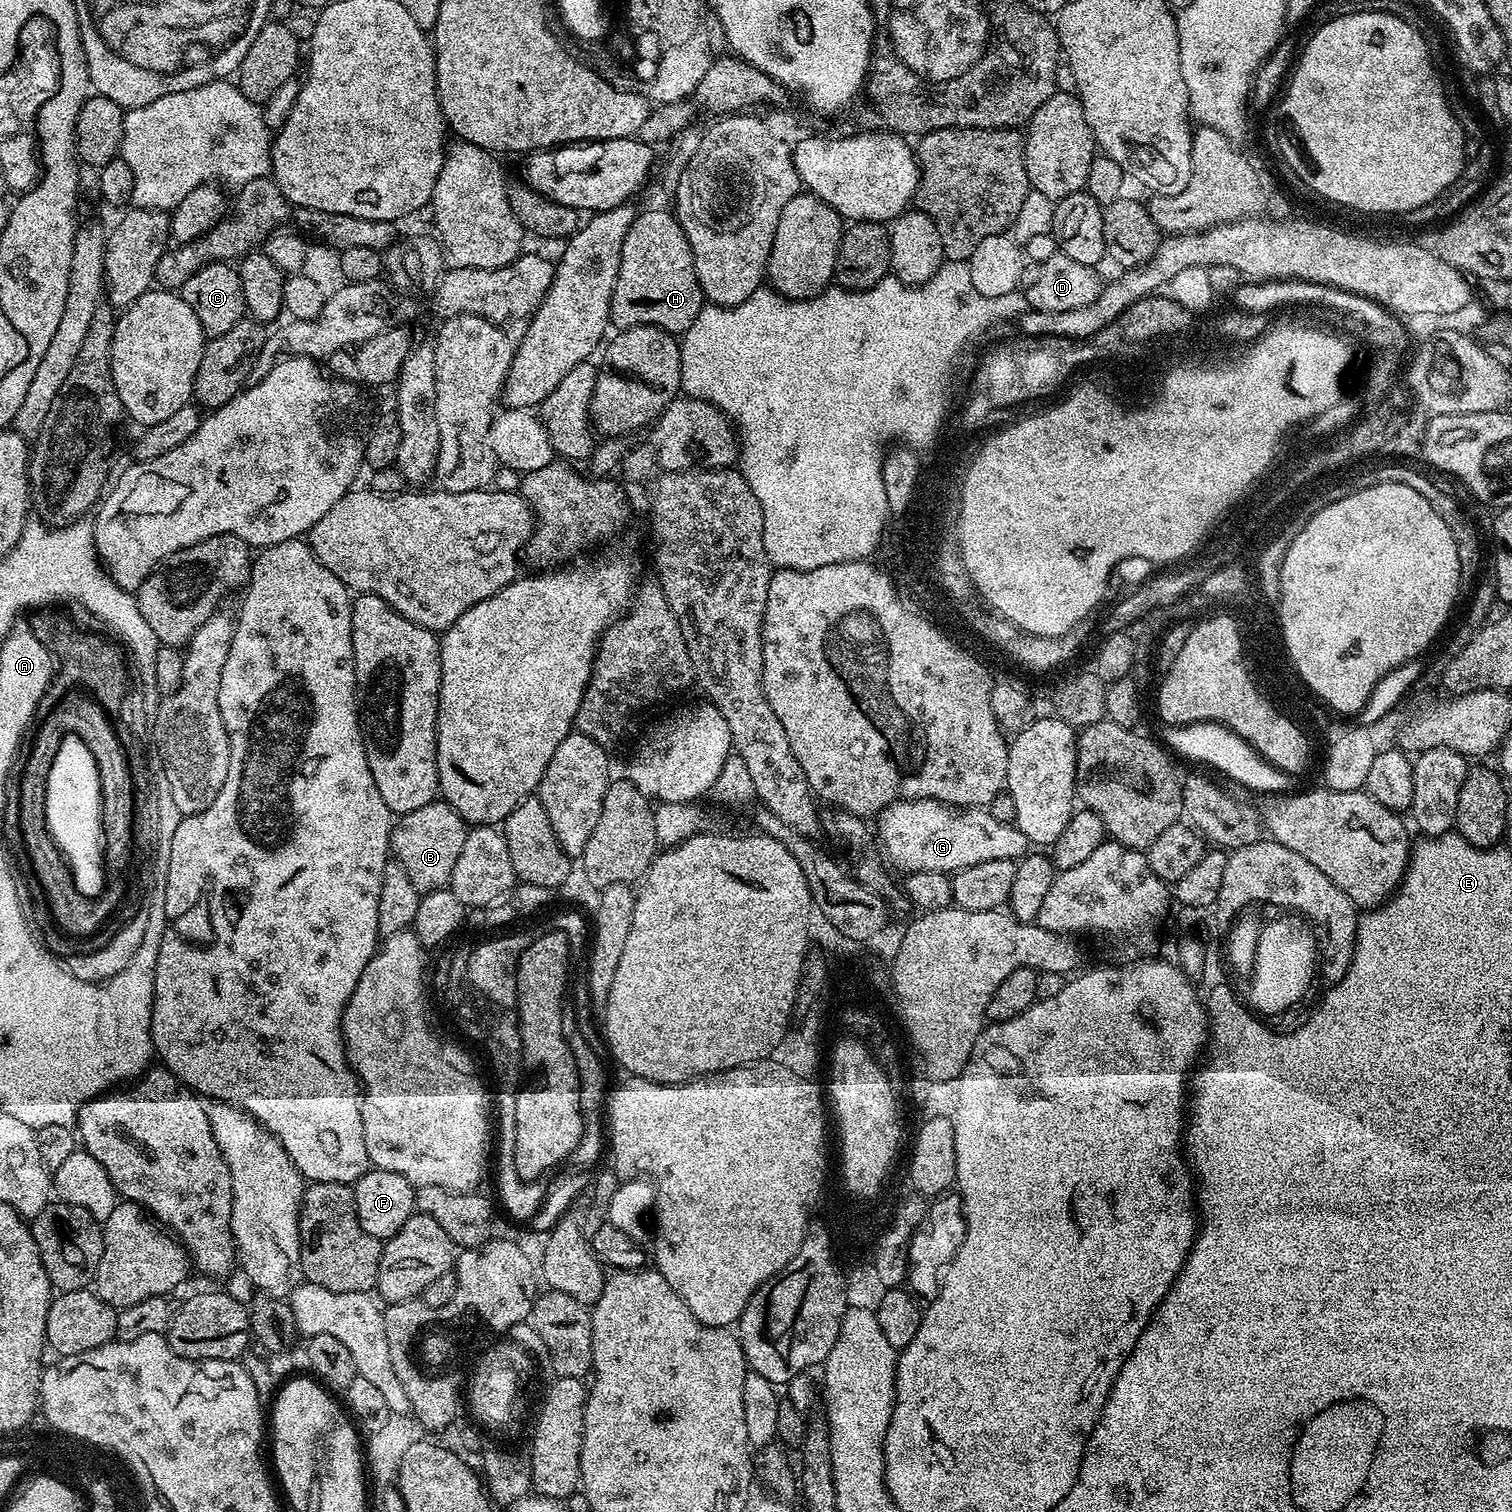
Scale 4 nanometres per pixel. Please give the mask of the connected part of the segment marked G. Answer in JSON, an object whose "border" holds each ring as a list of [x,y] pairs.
{"border":[[[900,800],[882,809],[876,822],[874,832],[879,847],[905,873],[955,874],[981,862],[1020,859],[1030,848],[1030,841],[1020,828],[998,821],[983,807],[960,809],[937,800]]]}

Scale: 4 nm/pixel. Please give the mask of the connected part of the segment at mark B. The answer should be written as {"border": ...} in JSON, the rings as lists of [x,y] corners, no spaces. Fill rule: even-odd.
{"border":[[[443,799],[431,800],[418,810],[403,813],[393,823],[390,837],[390,852],[395,863],[401,864],[410,876],[410,882],[422,894],[436,892],[451,881],[454,874],[454,862],[461,853],[469,829],[464,819]]]}

